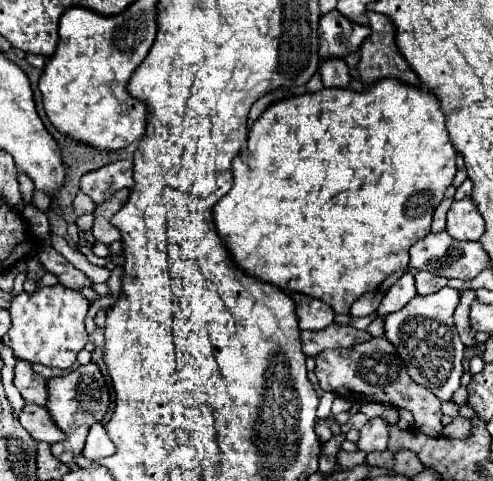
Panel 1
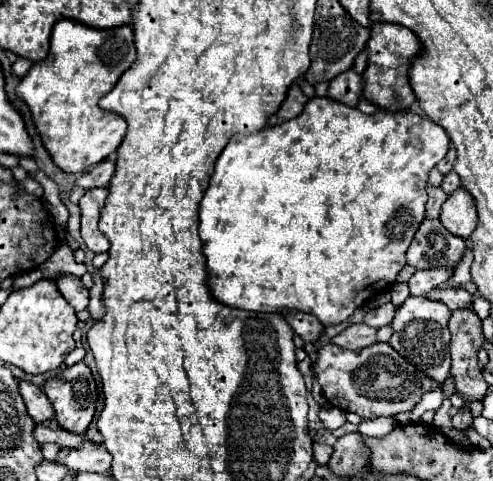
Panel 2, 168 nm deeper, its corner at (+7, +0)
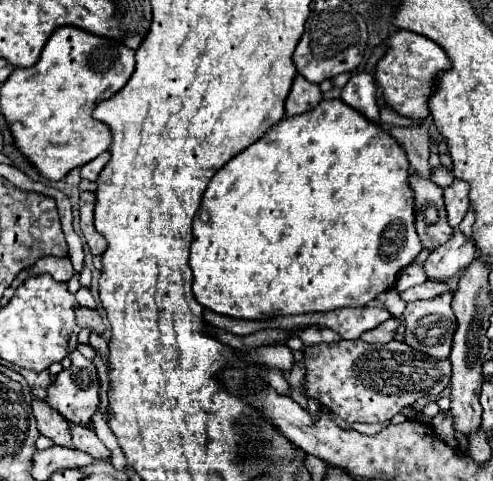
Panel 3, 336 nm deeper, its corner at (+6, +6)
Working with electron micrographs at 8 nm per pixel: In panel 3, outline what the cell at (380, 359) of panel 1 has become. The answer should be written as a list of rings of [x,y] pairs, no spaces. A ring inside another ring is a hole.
[[[337,341],[337,343],[319,343],[305,347],[305,393],[315,397],[323,407],[331,413],[339,415],[341,419],[355,423],[377,423],[377,421],[391,421],[403,407],[415,403],[421,397],[437,397],[441,395],[451,379],[451,363],[427,357],[425,353],[415,351],[413,347],[401,341],[389,341],[385,345],[371,345],[365,341]]]

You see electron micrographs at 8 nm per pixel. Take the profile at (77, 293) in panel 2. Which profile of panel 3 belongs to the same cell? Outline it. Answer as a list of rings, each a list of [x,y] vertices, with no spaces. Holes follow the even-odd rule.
[[[79,305],[77,307],[77,321],[79,321],[81,327],[89,327],[89,329],[93,329],[97,333],[105,331],[105,323],[103,323],[103,319],[101,319],[97,309],[89,309],[89,307]]]

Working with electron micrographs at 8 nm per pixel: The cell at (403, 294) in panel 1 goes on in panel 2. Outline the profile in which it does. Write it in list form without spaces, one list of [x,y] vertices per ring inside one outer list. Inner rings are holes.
[[[386,303],[386,305],[380,305],[376,309],[370,309],[366,315],[364,315],[364,323],[370,325],[370,327],[384,327],[384,325],[390,325],[394,319],[394,307],[392,303]]]

